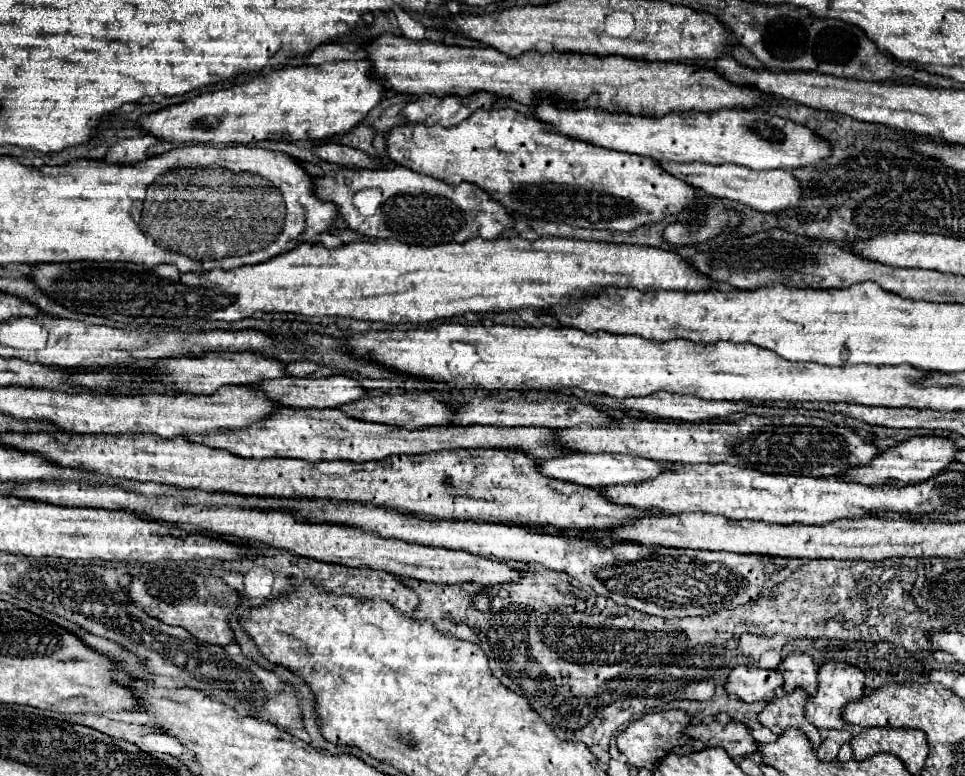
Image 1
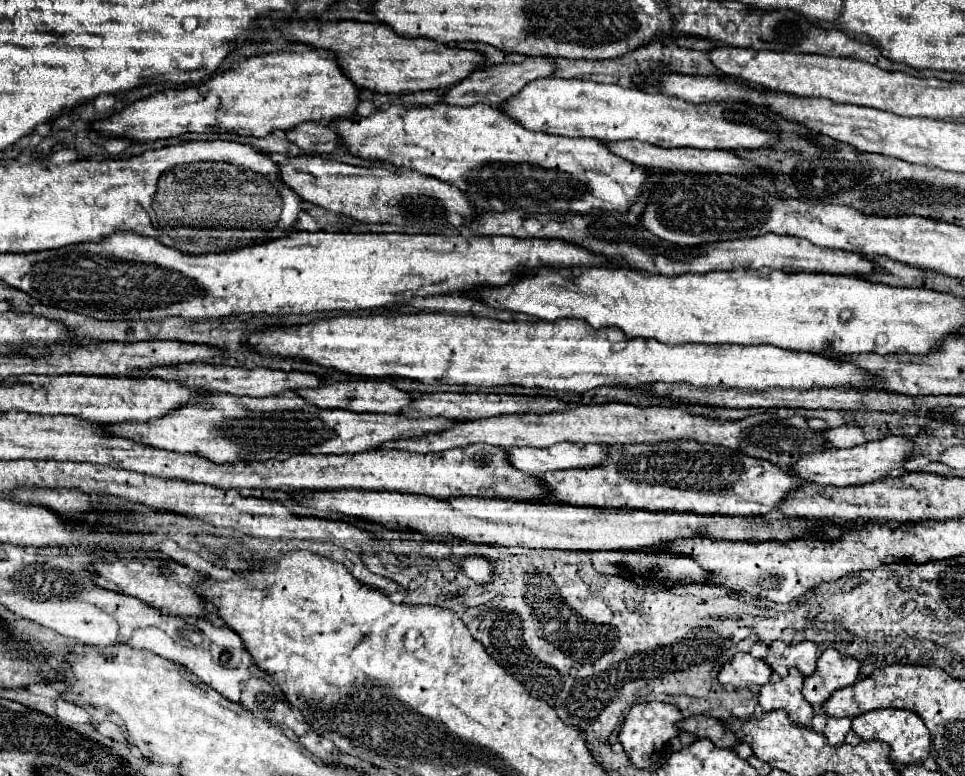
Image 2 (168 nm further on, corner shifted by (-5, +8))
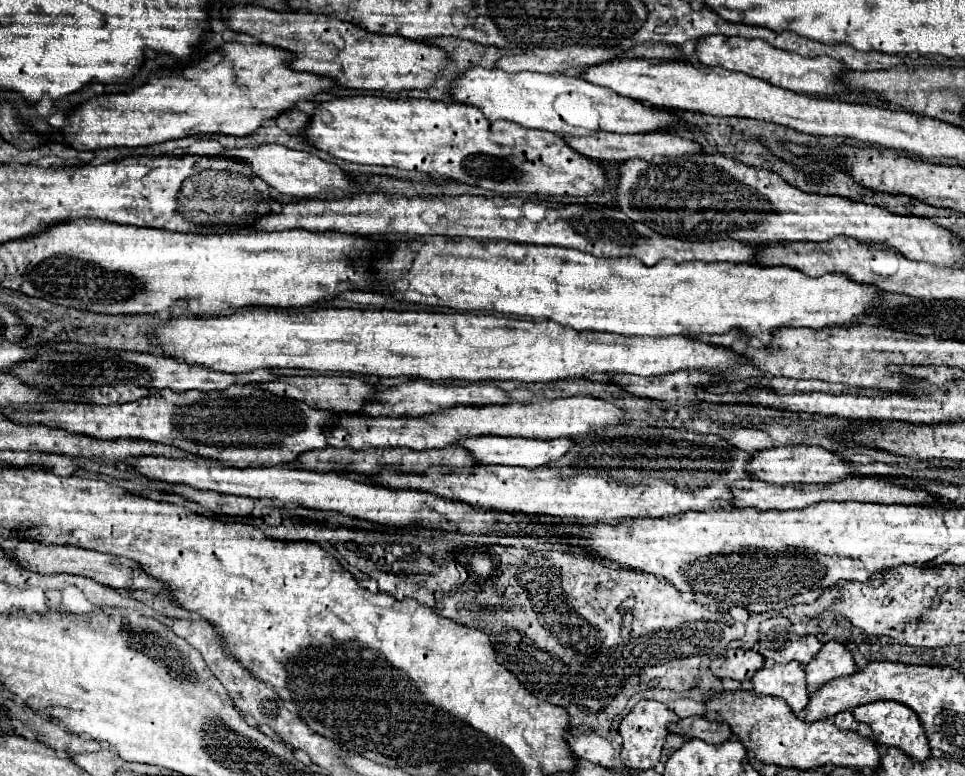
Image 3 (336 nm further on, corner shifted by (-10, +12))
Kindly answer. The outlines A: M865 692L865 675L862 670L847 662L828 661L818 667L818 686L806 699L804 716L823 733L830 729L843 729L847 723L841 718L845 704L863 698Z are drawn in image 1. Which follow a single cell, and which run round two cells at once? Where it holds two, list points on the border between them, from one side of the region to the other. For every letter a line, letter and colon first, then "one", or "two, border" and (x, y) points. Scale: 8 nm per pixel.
A: one

